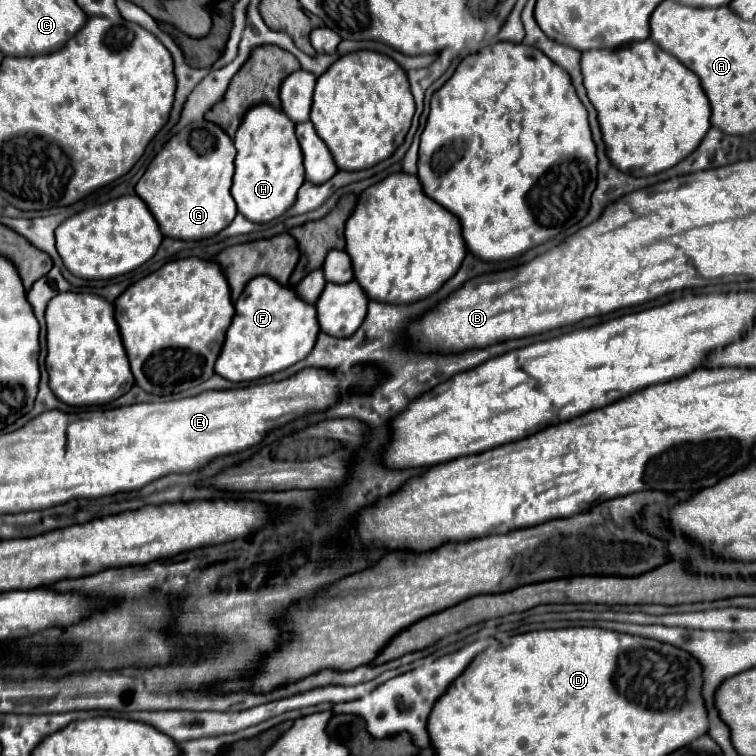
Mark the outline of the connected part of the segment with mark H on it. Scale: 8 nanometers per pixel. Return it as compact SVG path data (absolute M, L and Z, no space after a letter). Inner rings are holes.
M260 103L248 109L236 135L236 175L232 185L232 197L238 211L254 221L266 223L280 217L296 201L296 193L304 183L304 165L298 139L294 135L294 123L280 109L268 103Z

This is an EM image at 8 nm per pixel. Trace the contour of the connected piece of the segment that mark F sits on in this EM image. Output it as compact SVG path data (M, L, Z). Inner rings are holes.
M260 275L248 283L236 301L236 315L216 361L216 373L228 381L242 383L282 371L312 351L318 331L316 305L302 301L292 287L284 287L272 277Z

